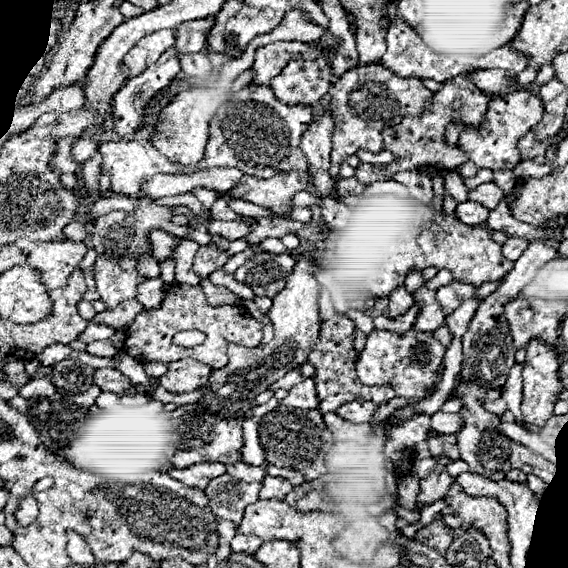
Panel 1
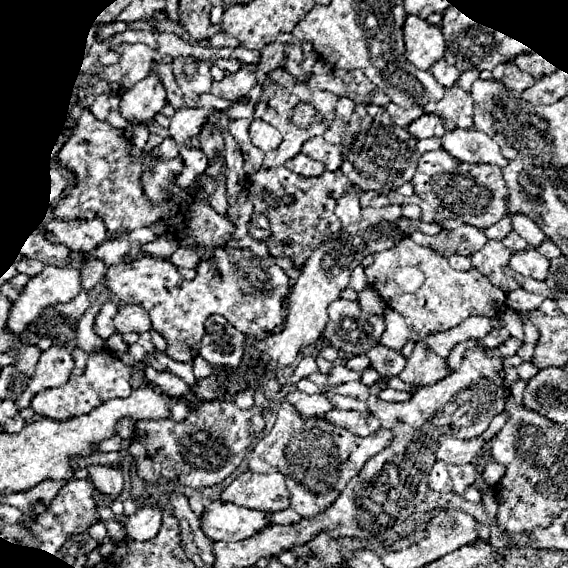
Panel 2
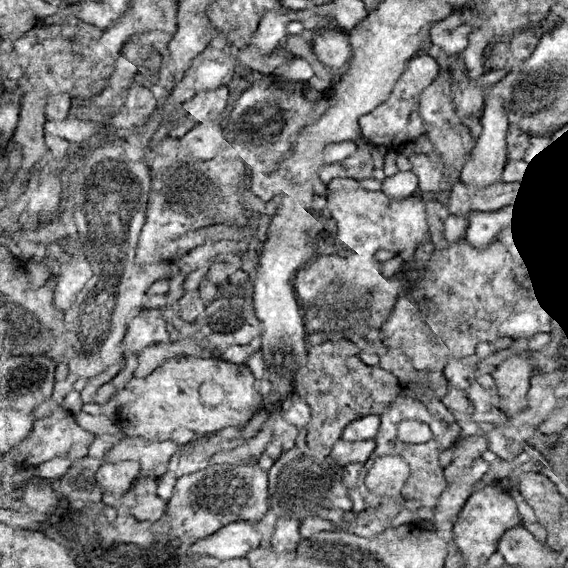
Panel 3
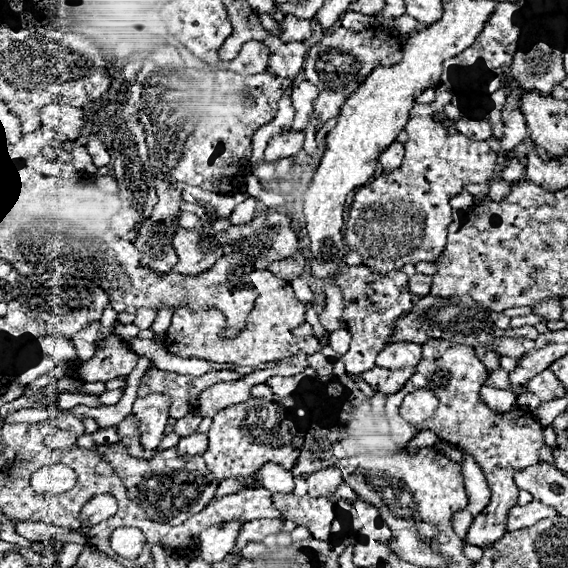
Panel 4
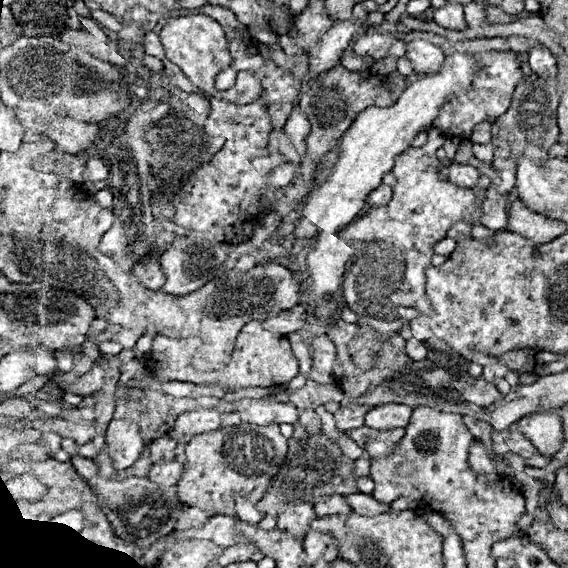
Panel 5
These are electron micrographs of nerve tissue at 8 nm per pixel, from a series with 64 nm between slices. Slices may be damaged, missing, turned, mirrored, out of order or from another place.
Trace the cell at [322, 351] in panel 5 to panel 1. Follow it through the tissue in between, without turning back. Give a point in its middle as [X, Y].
[303, 396]

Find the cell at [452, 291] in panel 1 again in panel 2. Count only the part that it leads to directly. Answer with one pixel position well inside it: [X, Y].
[165, 246]

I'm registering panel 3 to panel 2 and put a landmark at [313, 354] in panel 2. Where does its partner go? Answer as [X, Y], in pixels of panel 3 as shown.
[249, 276]

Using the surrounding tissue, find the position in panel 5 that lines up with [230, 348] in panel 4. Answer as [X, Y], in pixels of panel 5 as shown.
[212, 372]

